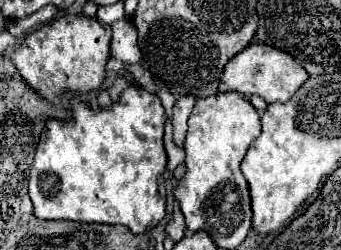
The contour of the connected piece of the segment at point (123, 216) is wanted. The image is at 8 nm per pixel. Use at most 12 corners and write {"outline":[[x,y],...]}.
{"outline":[[130,86],[72,100],[28,174],[40,220],[152,230],[164,108]]}

